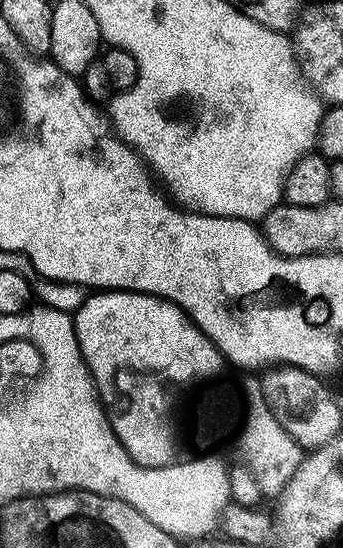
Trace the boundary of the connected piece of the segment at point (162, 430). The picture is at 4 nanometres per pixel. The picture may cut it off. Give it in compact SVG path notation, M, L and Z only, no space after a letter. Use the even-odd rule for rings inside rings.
M104 289L102 292L95 292L92 298L87 298L79 306L79 311L74 311L73 317L75 320L75 335L77 336L77 344L81 348L81 356L87 361L87 370L91 373L91 378L95 381L95 389L98 393L99 400L103 404L103 409L109 412L109 421L112 426L113 432L118 436L119 443L123 445L129 452L129 456L139 466L170 466L172 462L180 457L179 454L186 446L195 446L198 442L207 442L215 434L215 429L219 426L219 421L223 418L223 366L225 367L225 359L219 350L216 348L215 343L209 341L199 329L195 327L195 323L187 317L187 313L181 309L180 306L175 305L174 302L168 302L166 298L156 298L154 294L136 294L134 290L109 290Z

